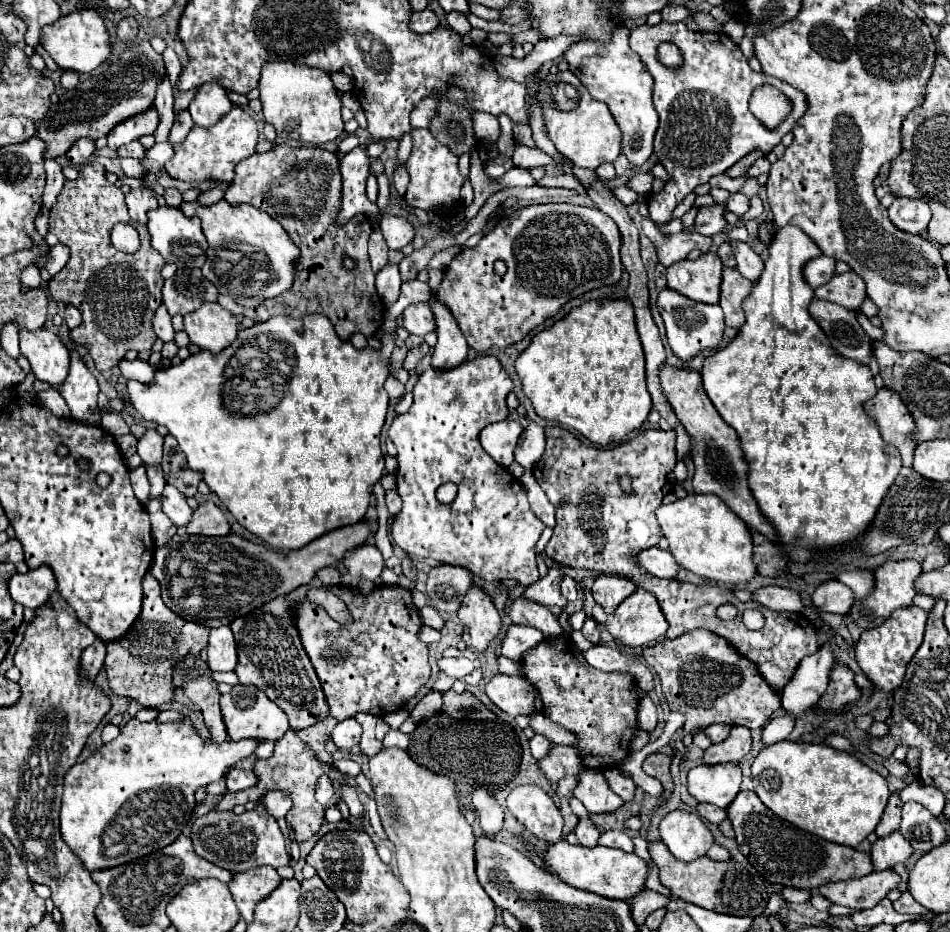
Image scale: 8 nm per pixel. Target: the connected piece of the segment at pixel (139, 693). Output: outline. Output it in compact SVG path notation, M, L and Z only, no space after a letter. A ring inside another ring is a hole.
M147 574L143 578L143 606L141 606L141 614L135 620L135 624L131 626L131 630L123 636L117 638L115 642L107 642L107 658L105 658L105 670L109 676L109 684L113 688L113 692L117 692L119 696L127 696L137 700L141 706L161 706L165 702L173 702L173 694L175 694L175 686L171 686L171 678L173 678L173 670L175 666L187 656L195 656L201 654L201 648L207 646L207 638L209 638L209 630L201 624L195 622L187 622L181 616L177 616L175 612L171 612L163 600L161 600L161 590L157 580Z

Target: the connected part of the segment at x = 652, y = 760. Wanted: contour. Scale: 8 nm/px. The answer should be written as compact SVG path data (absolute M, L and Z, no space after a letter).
M655 752L655 754L651 754L643 764L645 764L643 770L645 770L649 776L659 778L661 784L663 784L663 788L665 788L667 792L673 790L673 780L671 780L671 772L669 772L671 758L669 758L667 754L663 754L663 752Z

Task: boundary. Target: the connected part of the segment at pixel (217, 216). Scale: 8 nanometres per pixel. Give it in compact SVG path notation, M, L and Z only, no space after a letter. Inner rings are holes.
M219 200L211 206L203 206L199 202L189 202L189 204L183 202L181 208L183 210L193 208L193 214L203 222L203 234L211 250L207 250L207 262L201 270L203 270L203 276L217 286L219 294L231 296L241 306L257 308L263 300L275 298L287 288L291 288L293 260L299 256L299 248L291 242L291 238L275 218L267 216L265 212L257 210L251 204L231 206L227 200ZM235 240L247 242L253 246L253 254L247 254L249 264L241 272L233 272L235 264L239 262L231 262L223 258L225 250L231 250L229 244Z

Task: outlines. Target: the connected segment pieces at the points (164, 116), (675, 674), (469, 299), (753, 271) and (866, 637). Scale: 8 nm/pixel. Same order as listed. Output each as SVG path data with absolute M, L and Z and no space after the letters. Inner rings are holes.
M163 76L163 82L159 82L159 90L155 94L155 108L161 116L159 120L159 126L155 130L155 140L157 142L165 142L167 136L169 136L169 130L171 130L171 124L175 120L175 114L173 114L173 88L171 88L171 82L167 76Z
M693 630L675 640L657 642L643 650L643 658L657 672L669 708L685 716L685 734L695 736L717 722L757 730L779 710L779 694L757 674L755 664L737 654L727 640L707 630Z
M531 204L509 216L505 216L493 232L483 236L475 248L465 248L451 264L445 268L445 278L439 286L439 300L449 306L467 344L483 352L491 346L507 348L525 338L529 330L551 318L565 302L581 296L593 288L615 284L623 266L619 260L619 230L615 222L599 208L585 208L575 204ZM503 260L507 264L507 274L493 274L493 262Z
M729 240L729 242L731 242L731 250L735 250L737 270L747 280L755 282L761 276L761 272L763 272L763 262L761 262L759 254L755 254L747 242L737 242L737 240Z
M907 606L903 610L895 610L879 628L865 630L855 644L855 658L865 672L865 676L881 690L891 692L901 686L905 668L913 654L919 650L923 642L923 632L925 632L925 622L927 622L927 612L919 606Z

